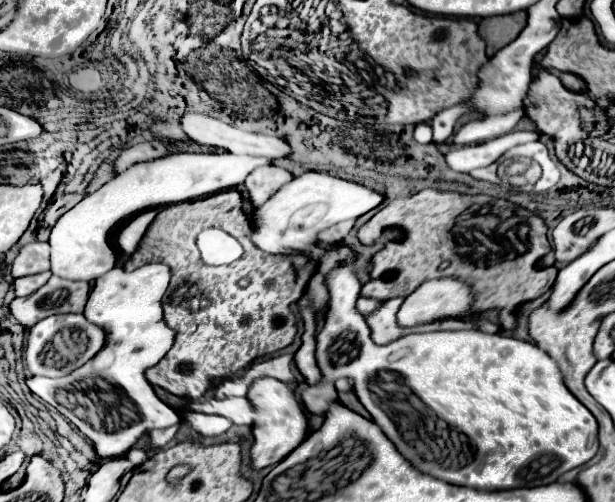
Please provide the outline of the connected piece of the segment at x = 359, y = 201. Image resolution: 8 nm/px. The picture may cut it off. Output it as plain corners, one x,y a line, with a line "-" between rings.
304,172
302,176
296,176
292,182
282,186
274,194
274,198
266,202
266,206
252,212
252,238
254,244
268,254
292,254
294,250
300,250
308,256
316,256
318,260
322,260
322,248
314,244
318,232
336,222
362,216
382,202
384,194
364,184
324,172

